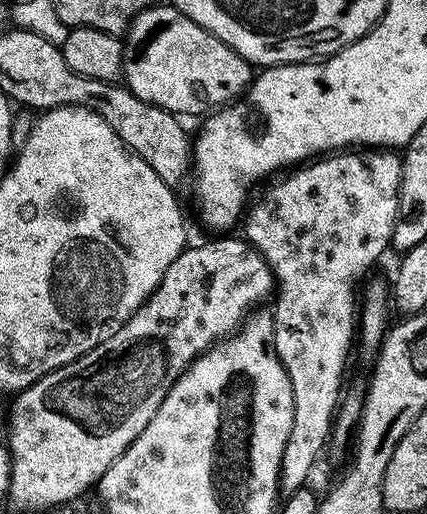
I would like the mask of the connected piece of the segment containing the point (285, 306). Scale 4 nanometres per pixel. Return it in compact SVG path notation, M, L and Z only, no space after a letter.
M339 150L334 154L323 154L302 166L295 166L286 174L272 179L266 185L267 189L259 196L255 205L252 203L245 212L245 223L242 225L242 235L247 243L253 245L263 256L269 267L274 283L277 285L277 295L274 297L275 309L275 345L277 356L281 366L285 366L285 374L289 374L289 386L293 386L293 430L289 430L289 442L285 442L285 454L281 458L279 467L279 486L284 493L298 492L304 487L303 484L311 476L315 463L319 460L319 451L328 447L333 431L333 425L337 415L337 409L341 403L341 391L339 386L343 382L343 367L347 364L347 354L353 348L353 339L357 328L357 290L355 283L359 276L366 277L371 267L379 260L383 251L391 248L391 235L397 222L399 213L399 187L401 186L401 174L403 173L403 161L400 153L395 150Z

